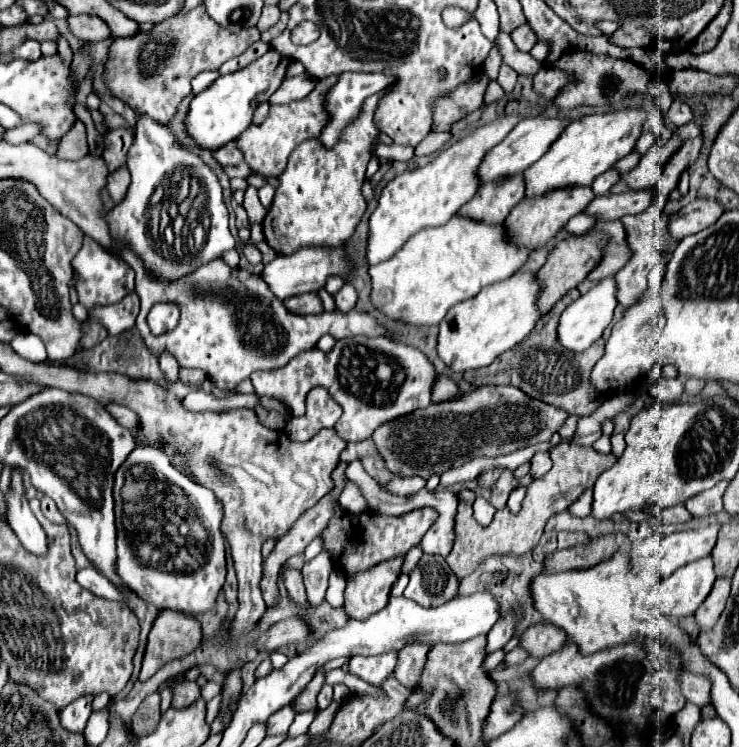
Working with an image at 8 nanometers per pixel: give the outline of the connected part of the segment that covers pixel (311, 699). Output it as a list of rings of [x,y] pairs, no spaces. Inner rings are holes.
[[[317,672],[317,674],[313,676],[313,680],[301,690],[301,694],[297,696],[297,700],[293,700],[293,710],[295,710],[297,714],[309,712],[309,710],[317,710],[317,694],[319,694],[323,682],[325,682],[323,672]]]

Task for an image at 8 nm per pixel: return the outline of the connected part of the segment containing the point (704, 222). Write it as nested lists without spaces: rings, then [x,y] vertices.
[[[695,200],[681,208],[677,214],[671,214],[667,222],[669,236],[679,242],[689,234],[709,228],[721,214],[723,208],[715,200]]]

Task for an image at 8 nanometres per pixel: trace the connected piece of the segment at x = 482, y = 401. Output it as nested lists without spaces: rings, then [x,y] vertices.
[[[481,386],[429,408],[399,416],[373,432],[377,452],[395,476],[431,478],[449,468],[459,468],[473,456],[495,458],[513,450],[547,442],[565,422],[567,412],[529,398],[515,386]]]

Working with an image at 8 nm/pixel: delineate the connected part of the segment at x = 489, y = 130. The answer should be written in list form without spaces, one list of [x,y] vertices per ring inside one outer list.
[[[519,116],[497,118],[495,122],[477,128],[471,136],[443,150],[427,166],[407,170],[395,176],[391,182],[387,182],[387,186],[381,192],[377,208],[369,218],[369,236],[367,236],[367,254],[365,254],[367,264],[373,266],[383,260],[389,260],[401,250],[405,240],[409,240],[409,236],[417,234],[421,228],[441,226],[449,222],[455,216],[455,212],[475,196],[479,188],[477,166],[483,154],[495,144],[499,144],[519,120],[521,120]]]

